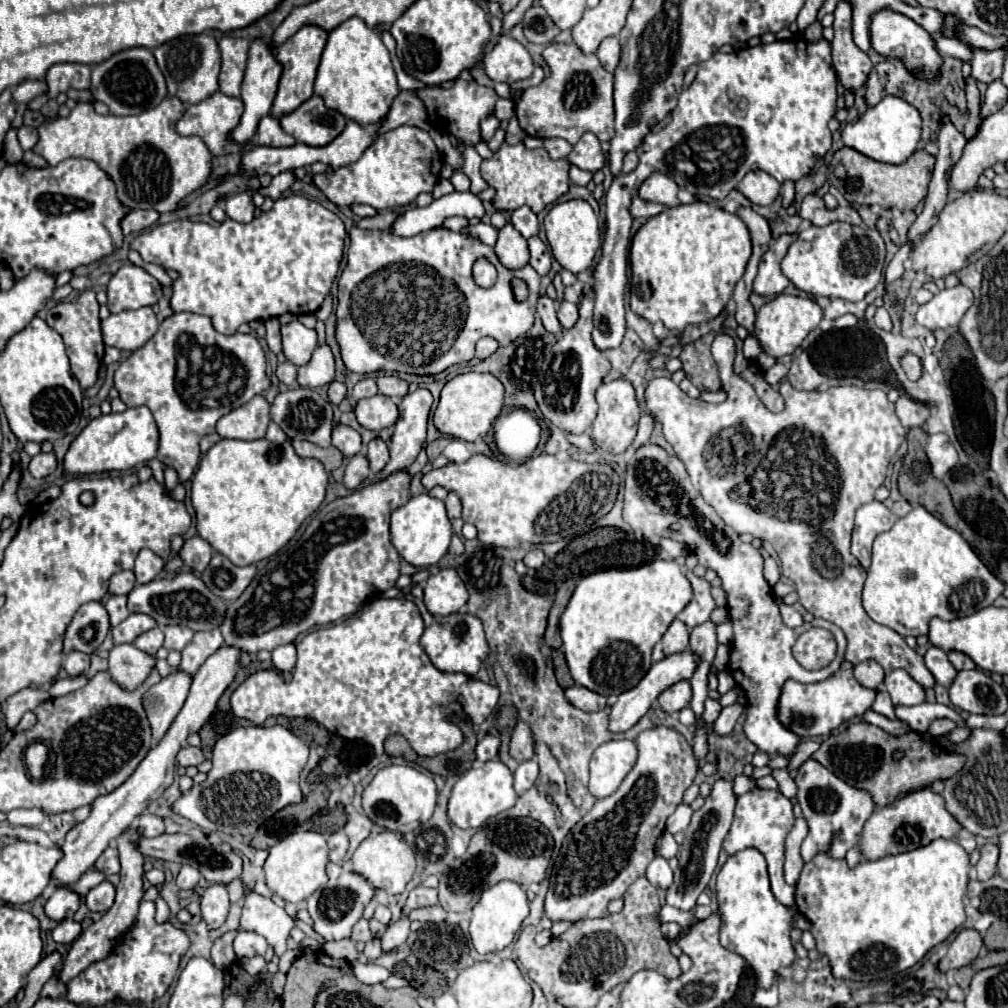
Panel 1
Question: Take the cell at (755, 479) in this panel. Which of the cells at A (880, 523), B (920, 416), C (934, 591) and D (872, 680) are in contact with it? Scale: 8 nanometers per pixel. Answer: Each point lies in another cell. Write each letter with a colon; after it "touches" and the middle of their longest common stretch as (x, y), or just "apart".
A: touches (851, 533)
B: touches (898, 416)
C: touches (870, 616)
D: touches (873, 660)

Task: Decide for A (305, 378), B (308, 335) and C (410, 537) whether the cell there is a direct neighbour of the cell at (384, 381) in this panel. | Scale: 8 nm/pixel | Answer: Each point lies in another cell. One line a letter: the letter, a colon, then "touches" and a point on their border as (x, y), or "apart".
A: apart
B: apart
C: apart

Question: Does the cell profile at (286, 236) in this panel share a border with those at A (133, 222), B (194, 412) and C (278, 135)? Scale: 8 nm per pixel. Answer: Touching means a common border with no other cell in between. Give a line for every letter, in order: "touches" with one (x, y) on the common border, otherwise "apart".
A: touches (147, 229)
B: touches (211, 320)
C: apart

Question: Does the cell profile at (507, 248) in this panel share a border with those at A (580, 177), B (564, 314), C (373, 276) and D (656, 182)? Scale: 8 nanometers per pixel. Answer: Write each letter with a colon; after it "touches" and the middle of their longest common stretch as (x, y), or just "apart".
A: apart
B: apart
C: touches (503, 265)
D: apart

